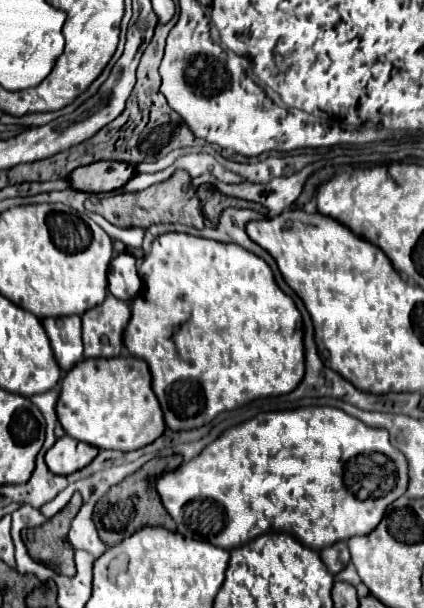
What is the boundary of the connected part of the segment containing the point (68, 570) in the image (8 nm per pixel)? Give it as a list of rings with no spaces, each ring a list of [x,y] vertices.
[[[76,492],[72,500],[44,526],[26,530],[22,534],[28,554],[36,562],[44,562],[46,566],[54,568],[62,576],[74,576],[74,550],[68,542],[68,530],[72,518],[78,514],[82,506],[82,496]]]

